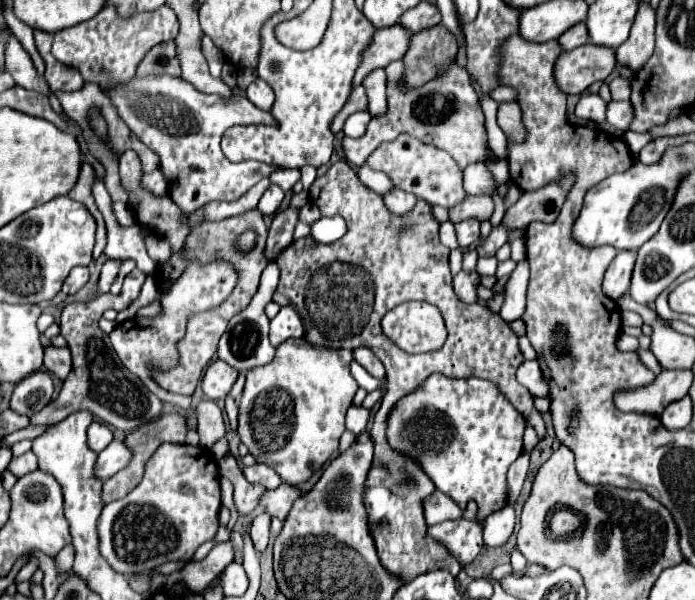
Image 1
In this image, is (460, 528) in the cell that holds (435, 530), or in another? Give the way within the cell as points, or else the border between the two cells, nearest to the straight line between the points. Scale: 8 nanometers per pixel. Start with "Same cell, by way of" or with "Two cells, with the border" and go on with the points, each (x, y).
Same cell, by way of (450, 539)

